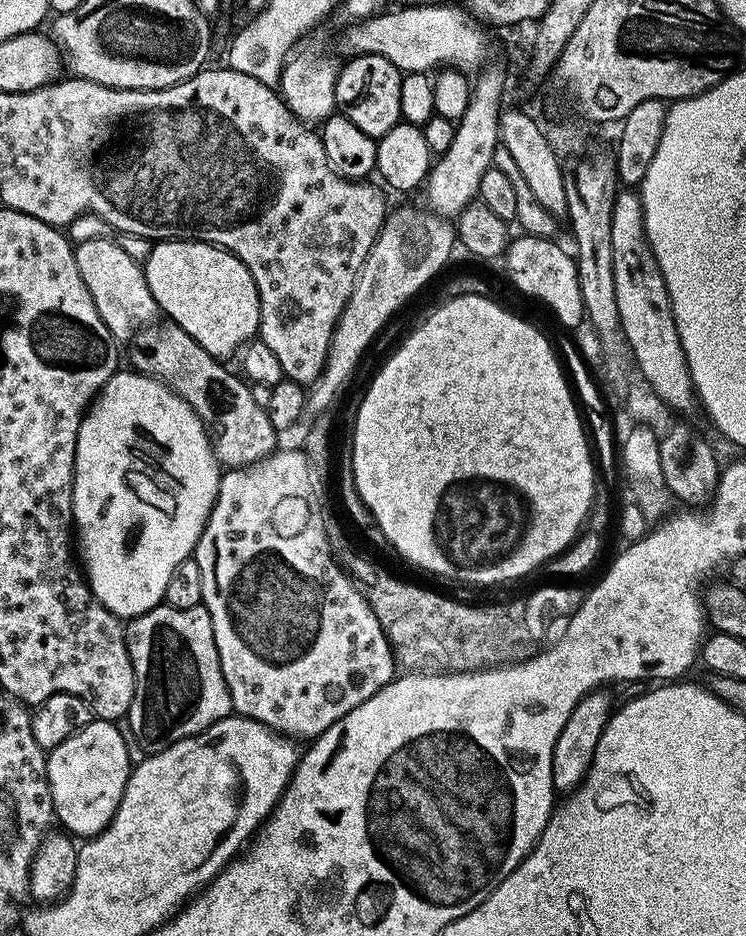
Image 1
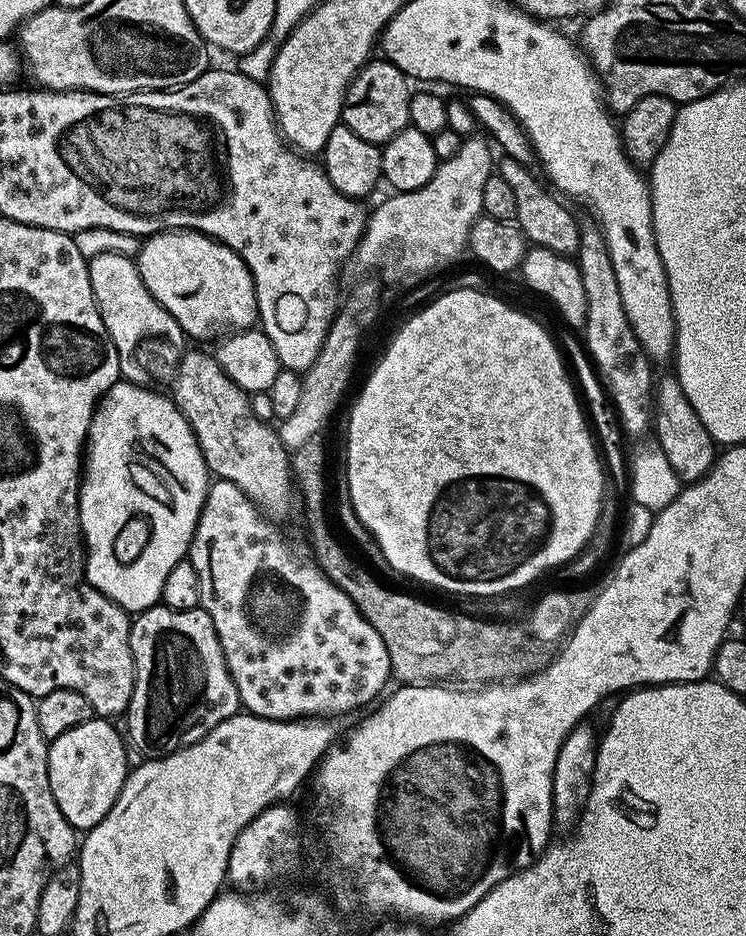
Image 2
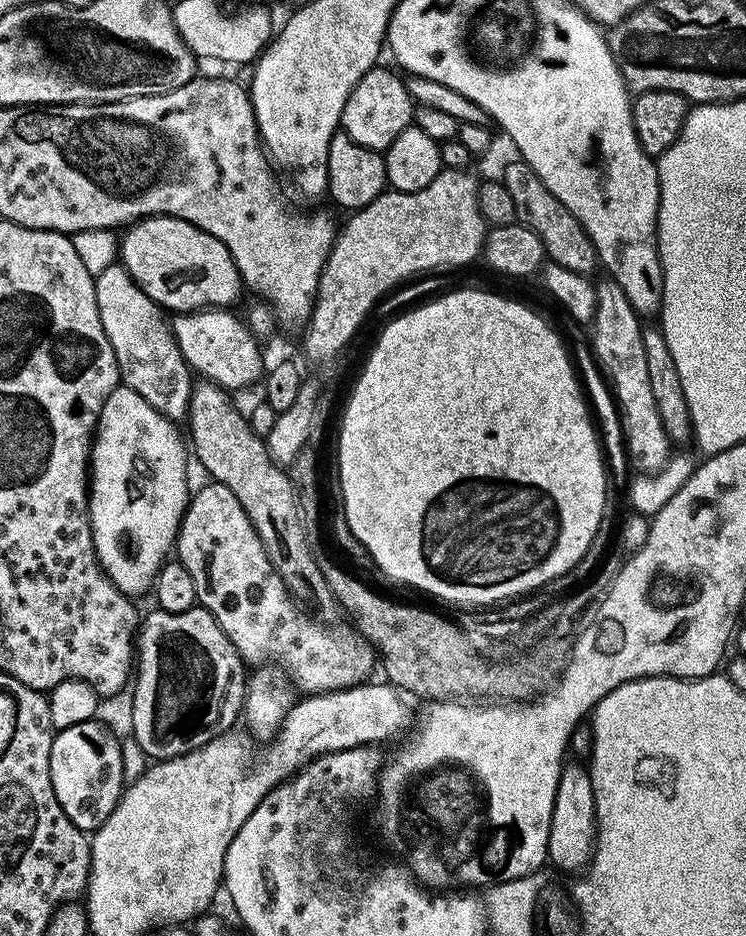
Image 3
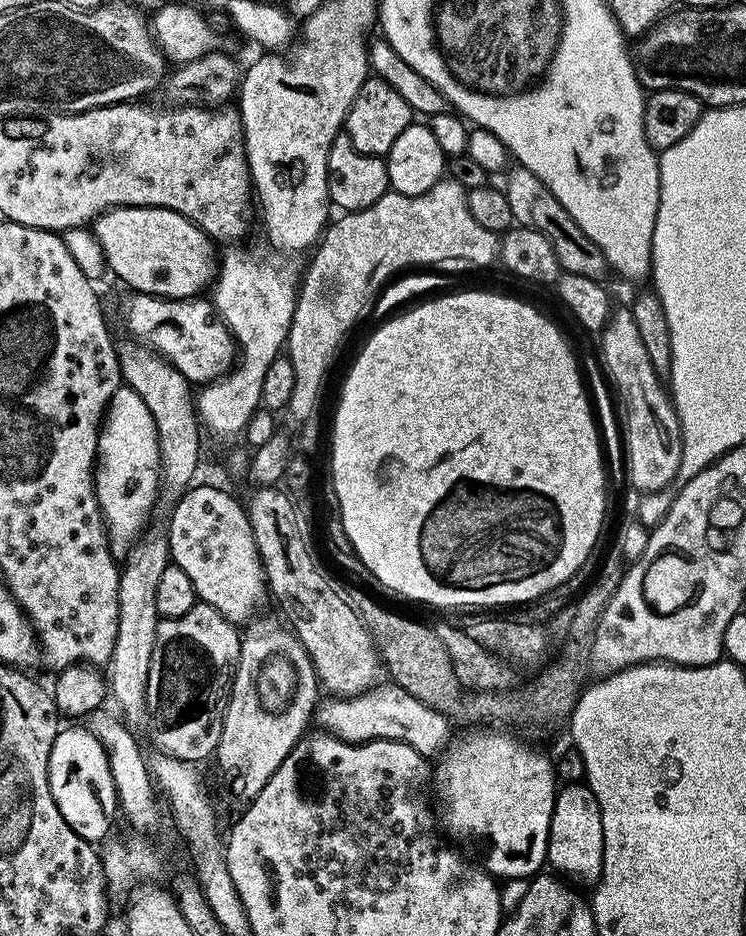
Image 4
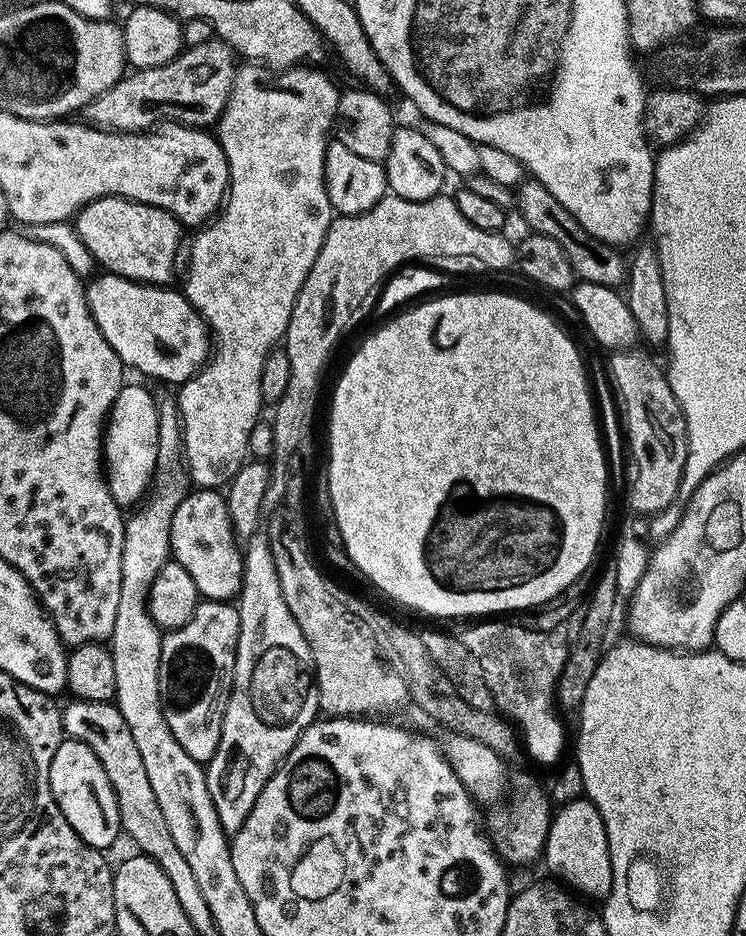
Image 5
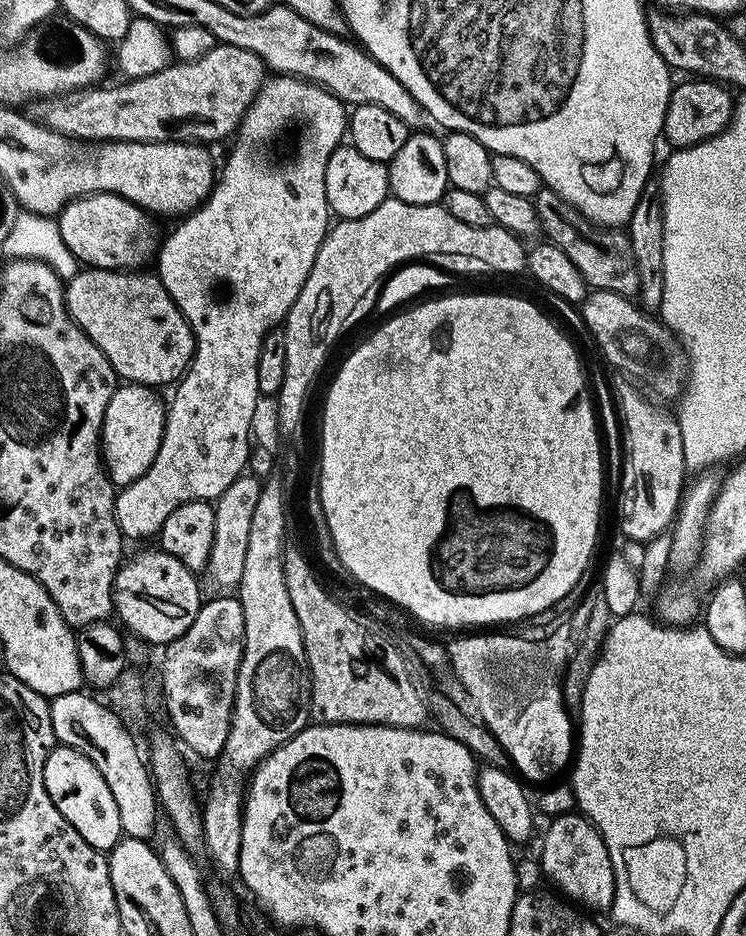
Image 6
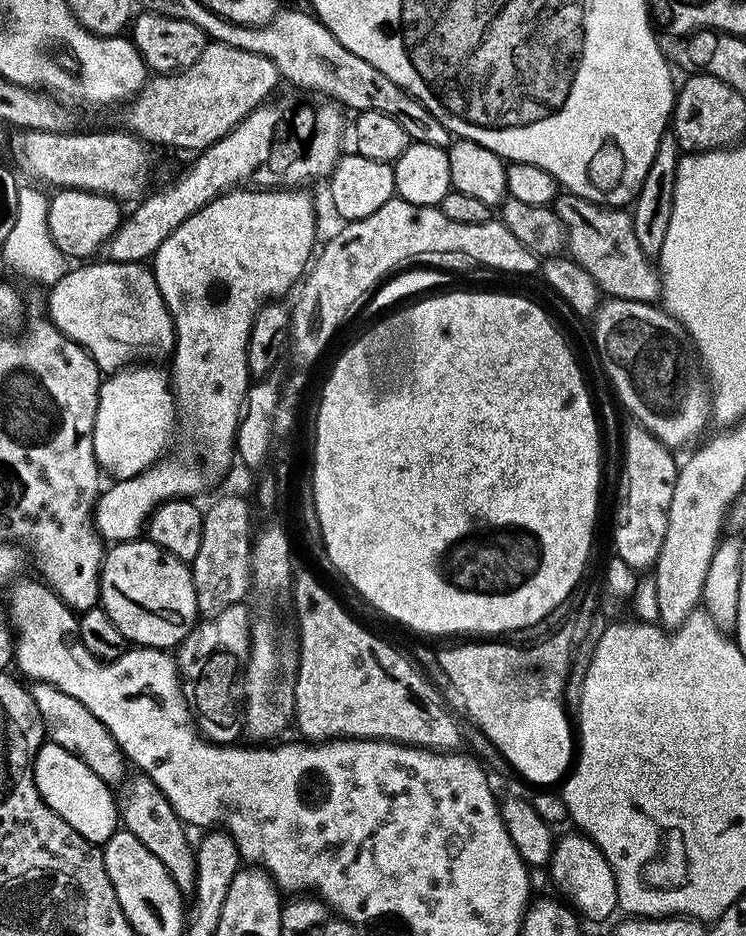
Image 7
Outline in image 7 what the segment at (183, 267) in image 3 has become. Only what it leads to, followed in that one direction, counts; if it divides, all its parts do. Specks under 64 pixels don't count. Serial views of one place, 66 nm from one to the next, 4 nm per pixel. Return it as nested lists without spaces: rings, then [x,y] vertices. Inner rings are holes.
[[[66,188],[55,193],[56,197],[46,204],[48,210],[48,225],[50,226],[50,238],[54,238],[54,246],[64,257],[84,256],[80,258],[92,258],[96,251],[103,249],[115,235],[116,229],[122,223],[121,205],[111,196],[102,196],[99,192],[84,192],[80,188]]]

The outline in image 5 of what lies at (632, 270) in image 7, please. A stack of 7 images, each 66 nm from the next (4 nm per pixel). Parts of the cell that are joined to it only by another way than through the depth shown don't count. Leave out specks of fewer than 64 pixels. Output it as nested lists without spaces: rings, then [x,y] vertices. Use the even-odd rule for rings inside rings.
[[[534,178],[525,179],[518,189],[519,208],[521,218],[529,224],[528,228],[533,233],[545,235],[562,246],[562,251],[569,259],[570,266],[581,281],[594,282],[598,286],[614,289],[619,289],[625,283],[625,257],[620,257],[616,253],[619,251],[613,245],[602,242],[594,238],[594,234],[587,232],[578,222],[578,218],[574,218],[574,214],[570,214],[570,210],[566,210],[566,206],[562,206],[562,202],[558,202],[558,198],[554,198],[554,194],[550,194],[550,190],[542,186],[542,182]]]

